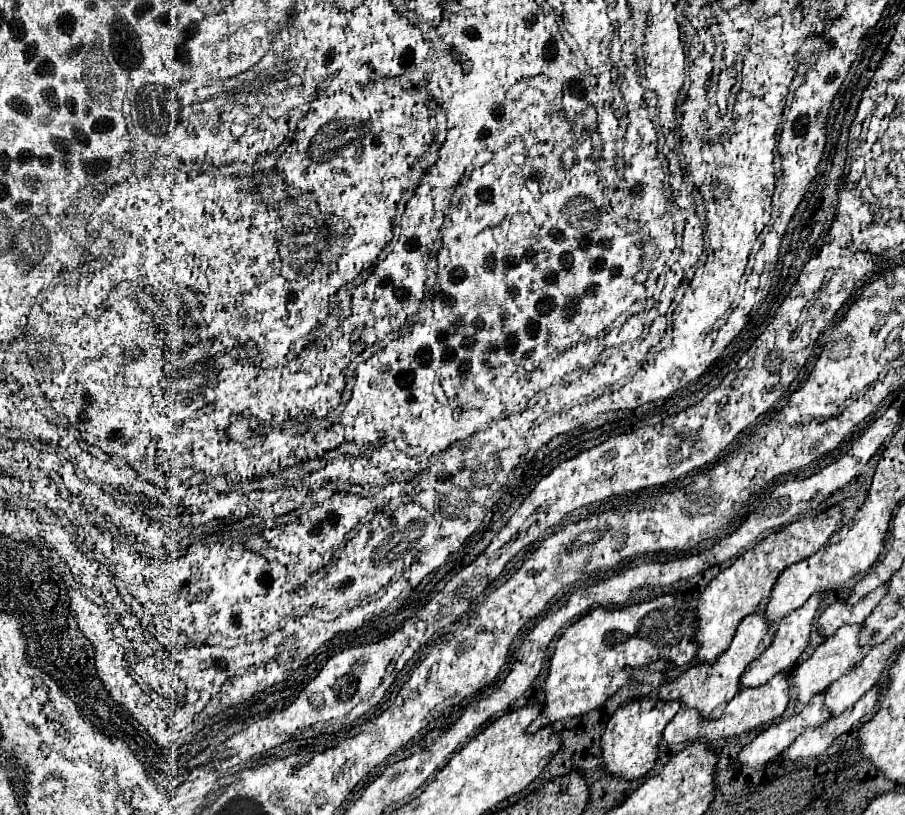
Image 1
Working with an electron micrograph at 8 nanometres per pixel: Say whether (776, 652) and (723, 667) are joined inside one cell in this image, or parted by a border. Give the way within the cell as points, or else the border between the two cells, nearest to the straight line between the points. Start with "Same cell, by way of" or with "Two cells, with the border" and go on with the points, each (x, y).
Two cells, with the border (739, 691), (738, 680), (741, 678), (742, 672), (745, 672), (745, 669), (770, 645), (770, 640), (772, 640), (776, 631), (776, 624)

